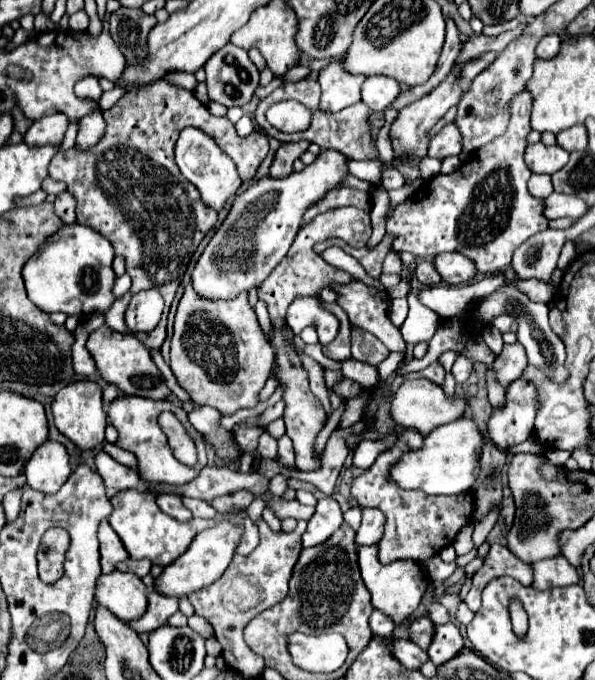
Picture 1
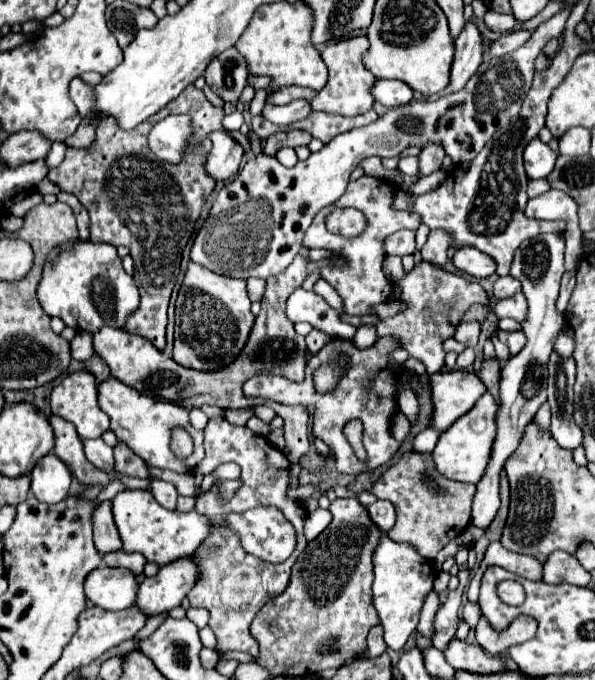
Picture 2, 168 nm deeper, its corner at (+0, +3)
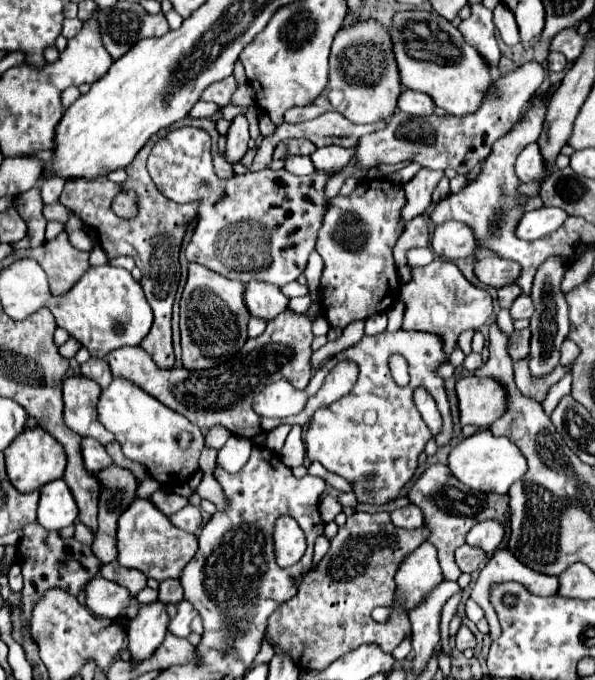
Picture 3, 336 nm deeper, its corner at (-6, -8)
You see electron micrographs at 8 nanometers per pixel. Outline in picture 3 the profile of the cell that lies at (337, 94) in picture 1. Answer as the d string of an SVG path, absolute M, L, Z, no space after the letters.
M361 19L359 23L341 29L335 35L329 55L329 85L317 103L309 107L293 107L285 113L287 123L303 123L315 119L327 111L337 111L351 123L377 123L393 115L397 107L397 95L401 95L401 83L397 79L397 65L393 59L389 33L373 19Z

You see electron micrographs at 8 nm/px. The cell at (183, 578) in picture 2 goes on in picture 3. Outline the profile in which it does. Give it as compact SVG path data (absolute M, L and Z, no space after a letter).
M159 599L141 605L135 619L127 625L127 641L133 661L143 661L147 655L151 655L165 639L169 625L169 615L165 609L165 603Z

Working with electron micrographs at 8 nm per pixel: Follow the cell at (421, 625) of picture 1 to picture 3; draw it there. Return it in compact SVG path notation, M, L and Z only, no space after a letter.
M461 625L457 635L455 635L455 647L459 651L465 651L467 647L475 647L475 637L473 637L473 633L465 625Z

